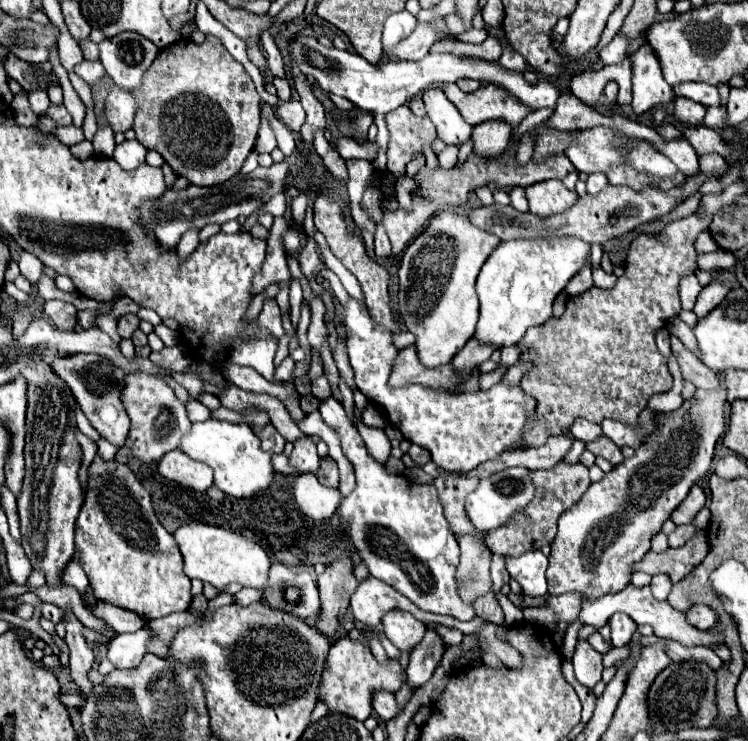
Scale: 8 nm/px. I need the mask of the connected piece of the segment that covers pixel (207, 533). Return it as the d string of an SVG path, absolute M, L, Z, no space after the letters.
M200 522L182 524L174 532L174 538L184 556L184 572L190 578L210 582L216 588L224 588L230 582L238 582L246 588L266 586L270 558L264 552L264 548L260 544L256 544L254 540L248 540L226 528L216 528L216 526L200 524Z

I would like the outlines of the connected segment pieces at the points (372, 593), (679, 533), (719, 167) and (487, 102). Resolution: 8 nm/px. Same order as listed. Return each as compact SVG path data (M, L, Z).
M366 578L366 580L362 580L360 584L358 584L358 588L356 588L356 592L354 592L354 596L352 596L352 602L350 602L350 610L352 610L352 616L358 620L358 622L362 622L362 624L366 624L366 626L378 626L380 622L382 622L382 616L386 614L386 612L390 612L390 610L404 610L404 612L410 612L414 618L418 618L420 622L424 622L424 624L441 624L449 627L455 627L459 629L464 635L472 634L479 630L487 624L486 621L479 617L475 617L471 621L462 622L456 620L451 616L430 614L430 612L422 612L420 608L416 608L406 596L402 596L400 592L396 592L392 586L388 586L388 584L384 584L384 582L380 582L380 580L376 580L376 578Z
M678 526L670 536L668 536L668 540L670 540L670 546L682 546L688 538L692 538L696 534L696 528L694 526Z
M706 154L700 158L700 170L702 174L712 174L716 178L722 178L726 172L726 160L718 154Z
M446 84L444 94L470 126L486 120L502 120L508 122L510 128L516 128L530 112L534 112L496 84L484 84L476 90L476 94L466 94L456 84Z

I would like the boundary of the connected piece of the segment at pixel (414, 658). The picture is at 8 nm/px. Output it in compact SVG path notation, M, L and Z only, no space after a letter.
M434 628L426 630L424 640L412 650L410 654L410 662L406 668L408 674L408 684L416 690L420 688L424 682L428 682L436 670L436 666L442 660L444 654L444 644L442 638L438 636L438 632Z

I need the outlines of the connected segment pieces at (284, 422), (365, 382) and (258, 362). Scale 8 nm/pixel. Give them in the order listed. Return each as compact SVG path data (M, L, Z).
M258 394L258 396L252 400L252 406L266 410L266 412L270 414L270 420L272 420L274 428L276 428L286 440L294 442L296 438L302 436L302 432L298 430L298 426L294 424L294 420L290 418L288 410L284 408L284 404L282 404L278 398L268 396L268 394Z
M350 298L350 304L344 308L344 316L346 346L358 390L370 402L384 408L390 424L394 424L406 440L424 446L436 466L448 472L468 472L520 442L522 426L528 420L528 414L534 412L536 400L526 396L518 386L510 388L496 384L486 392L472 394L448 394L444 390L430 390L418 384L392 388L388 386L388 376L398 354L390 340L392 332L376 324L354 298Z
M262 336L262 338L254 338L246 344L236 346L230 354L228 354L228 362L238 364L238 366L246 366L252 364L252 368L262 374L266 380L274 380L274 354L278 348L278 338L274 336Z

